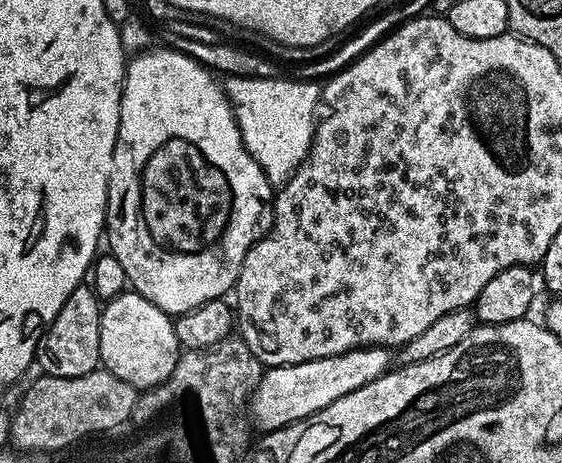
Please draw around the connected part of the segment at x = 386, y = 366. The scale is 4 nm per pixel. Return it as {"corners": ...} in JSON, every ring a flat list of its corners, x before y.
{"corners":[[365,345,362,349,344,351,324,359,267,368,252,394,254,417,266,431,284,429,296,421,305,421,316,411,328,407,328,403,336,403,336,399,344,399,344,395,352,395,352,391,360,391,360,387,390,372,390,353,385,345]]}

